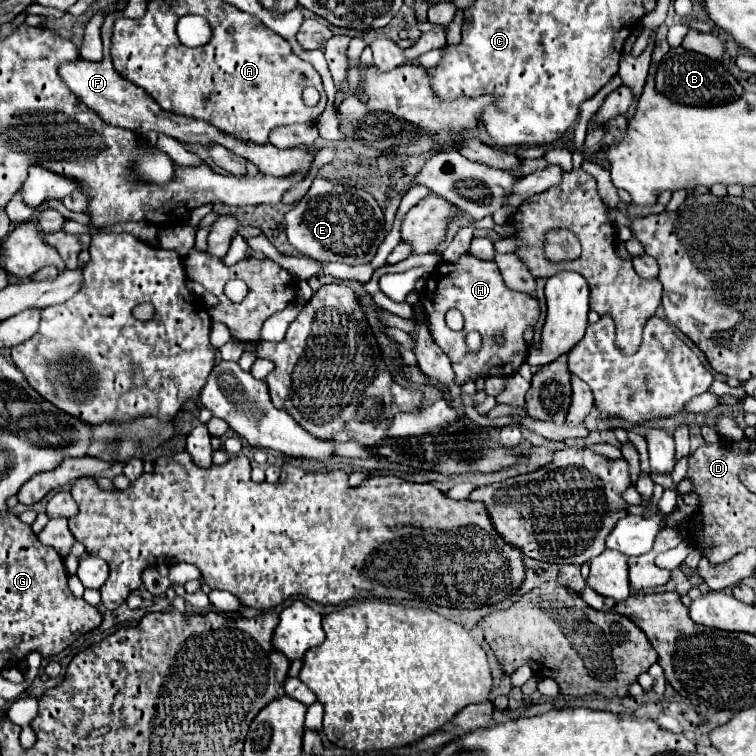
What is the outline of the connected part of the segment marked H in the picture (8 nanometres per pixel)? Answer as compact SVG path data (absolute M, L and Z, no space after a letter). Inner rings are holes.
M464 254L452 264L440 262L426 282L426 292L420 302L426 316L430 318L436 344L444 350L444 354L448 354L452 362L458 384L478 376L510 376L518 372L520 364L526 360L528 344L524 340L524 332L528 326L538 322L540 306L536 298L506 288L494 262L484 262L472 254ZM450 308L458 308L464 316L464 328L460 332L452 332L446 326L444 316ZM470 330L478 330L482 336L482 348L478 354L468 352L464 344L464 338ZM496 336L502 336L502 342L498 342Z

